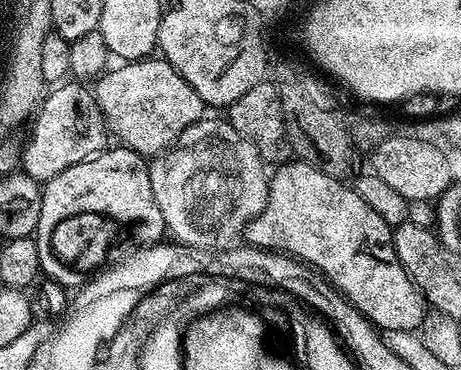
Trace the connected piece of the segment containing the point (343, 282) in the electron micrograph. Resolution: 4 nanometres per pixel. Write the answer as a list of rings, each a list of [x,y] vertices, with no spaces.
[[[303,162],[279,165],[270,176],[268,202],[262,214],[244,228],[243,239],[253,248],[289,256],[315,270],[377,329],[416,332],[430,305],[406,274],[402,262],[398,262],[392,245],[393,225],[382,222],[382,217],[358,198],[355,187],[344,182]]]

